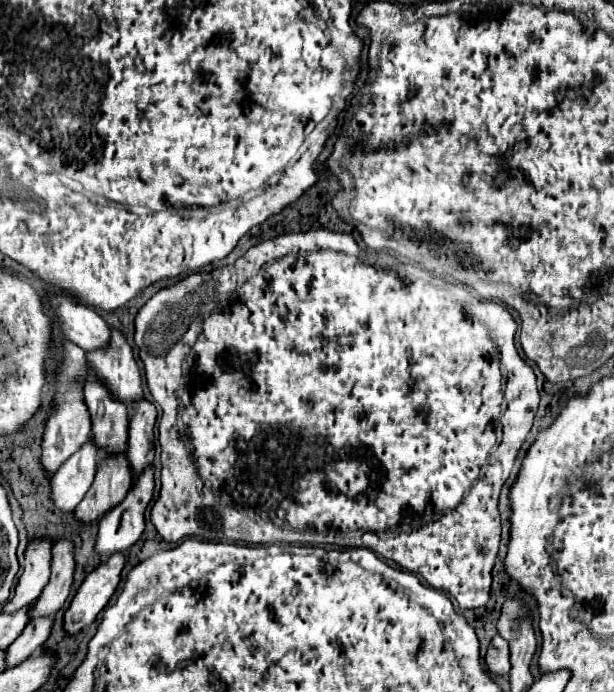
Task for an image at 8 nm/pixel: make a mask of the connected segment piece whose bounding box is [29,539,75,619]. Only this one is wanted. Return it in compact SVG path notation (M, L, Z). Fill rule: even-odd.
M61 539L53 545L53 563L51 563L51 579L45 585L41 597L29 609L29 619L35 617L53 617L65 603L71 583L73 583L75 559L73 559L73 543Z

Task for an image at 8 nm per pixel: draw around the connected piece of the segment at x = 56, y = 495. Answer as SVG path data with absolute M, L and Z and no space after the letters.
M85 443L81 451L77 451L73 457L69 457L61 469L51 479L51 499L53 505L63 511L71 513L77 503L85 497L89 491L95 471L97 471L97 449L91 443Z

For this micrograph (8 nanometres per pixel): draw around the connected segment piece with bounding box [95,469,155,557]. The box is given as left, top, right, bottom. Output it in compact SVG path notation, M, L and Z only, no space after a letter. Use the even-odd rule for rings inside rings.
M145 469L145 473L139 475L135 485L129 489L127 497L99 521L95 553L99 553L101 557L113 555L113 553L125 553L141 537L141 533L145 529L145 509L153 497L153 487L155 487L153 469Z

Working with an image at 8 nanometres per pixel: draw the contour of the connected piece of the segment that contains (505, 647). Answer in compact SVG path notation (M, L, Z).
M495 635L491 639L491 645L487 649L487 655L485 655L485 663L489 667L491 673L495 675L507 675L509 669L511 669L511 663L509 663L509 643Z

